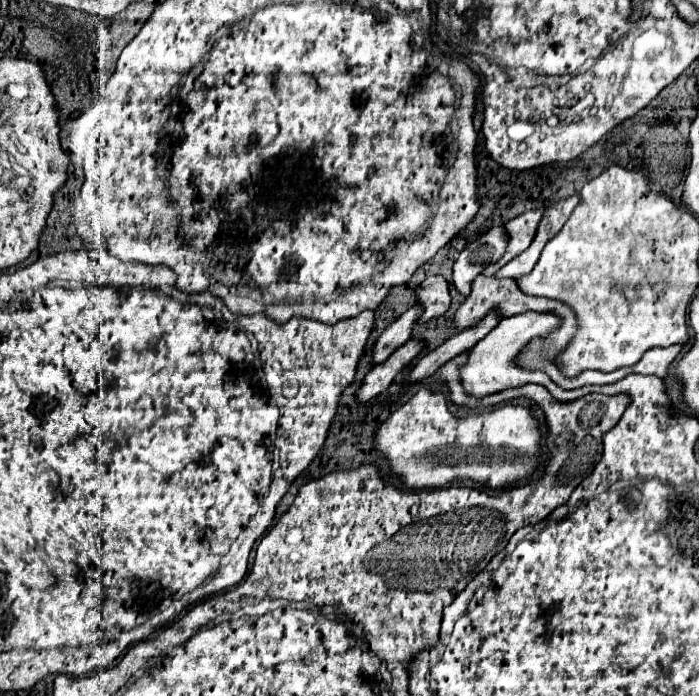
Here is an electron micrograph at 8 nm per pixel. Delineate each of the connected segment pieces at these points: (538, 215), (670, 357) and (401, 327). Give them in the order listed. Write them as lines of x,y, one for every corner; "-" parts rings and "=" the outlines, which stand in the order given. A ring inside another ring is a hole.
534,209
534,211
526,211
522,215
518,215
516,219
510,219
508,223
504,223
506,233
510,235
510,243
506,247
506,255
502,255
502,259
490,267
486,267
486,271
482,271
484,275
494,275
500,267
504,267
510,259
514,259
516,255
520,255
526,247
530,247
534,235
536,235
536,227
542,219
544,209
=
670,345
670,347
650,349
650,351
644,353
644,357
640,359
640,363
636,363
634,367
626,367
626,371
630,371
630,373
642,373
642,375
656,375
660,379
666,379
670,365
678,357
680,351
682,351
682,345
=
414,305
412,309
402,313
392,325
388,325
384,329
384,333
376,339
374,349
372,349
372,363
374,365
386,361
400,345
404,345
410,339
410,333
412,333
412,327
414,327
418,315
420,315
420,307

